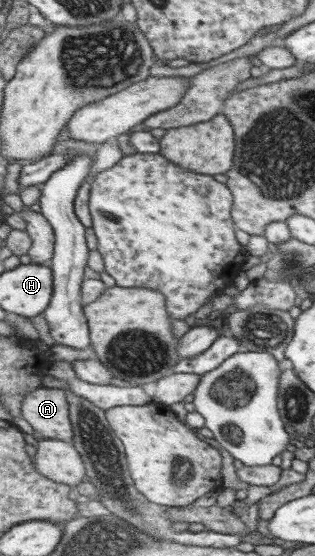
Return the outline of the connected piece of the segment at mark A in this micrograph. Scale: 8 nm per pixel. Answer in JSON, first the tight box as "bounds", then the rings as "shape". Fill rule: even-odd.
{"bounds":[24,387,74,443],"shape":[[[41,387],[26,395],[24,417],[47,439],[68,443],[74,440],[67,390]]]}

